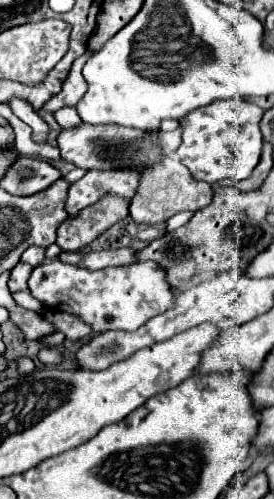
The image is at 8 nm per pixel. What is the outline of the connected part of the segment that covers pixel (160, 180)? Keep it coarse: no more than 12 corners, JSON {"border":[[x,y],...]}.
{"border":[[180,160],[142,172],[130,216],[166,222],[212,202]]}

